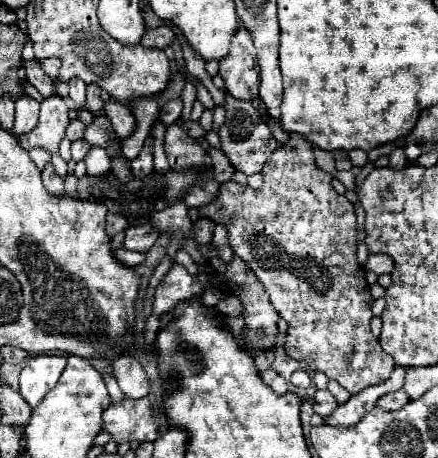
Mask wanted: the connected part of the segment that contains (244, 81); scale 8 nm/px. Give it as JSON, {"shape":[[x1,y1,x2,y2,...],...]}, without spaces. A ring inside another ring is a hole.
{"shape":[[239,29,231,39,231,47,225,59,219,61,219,75,225,81,225,91,241,101,257,97,259,71,251,35,247,29]]}

